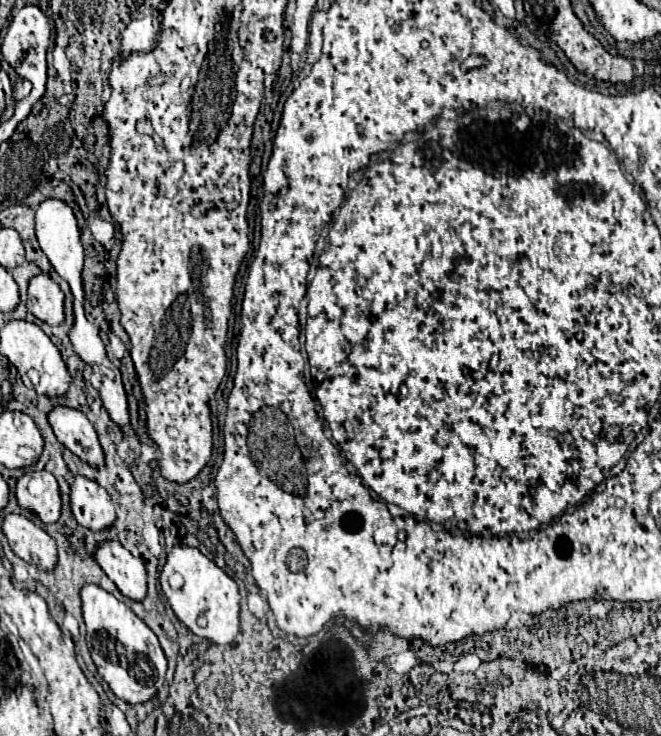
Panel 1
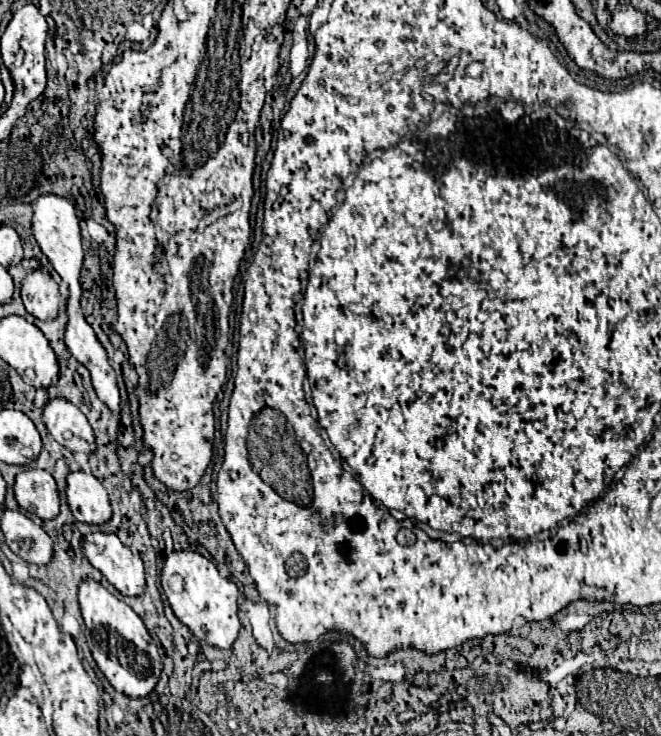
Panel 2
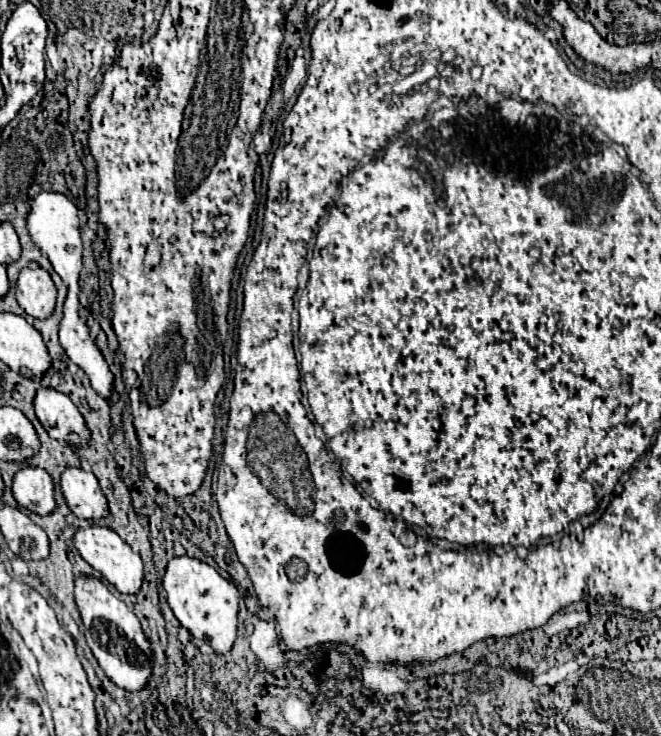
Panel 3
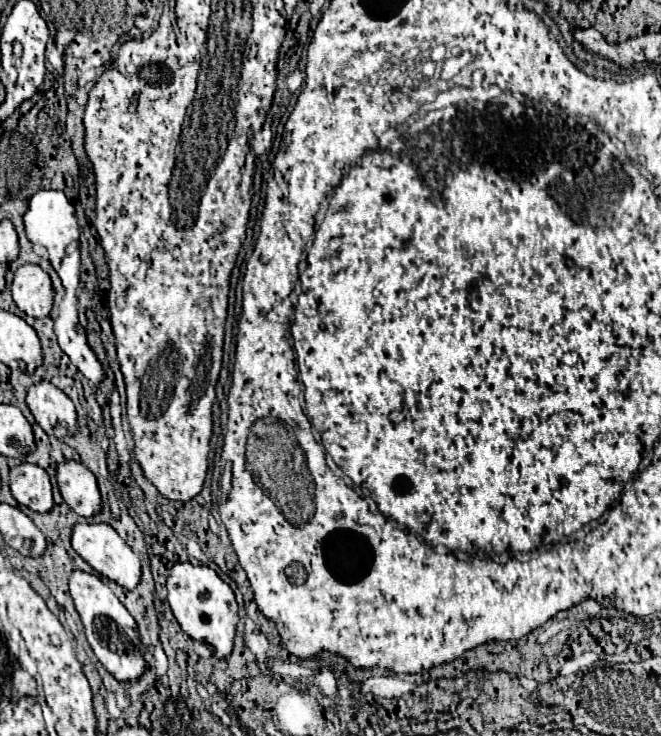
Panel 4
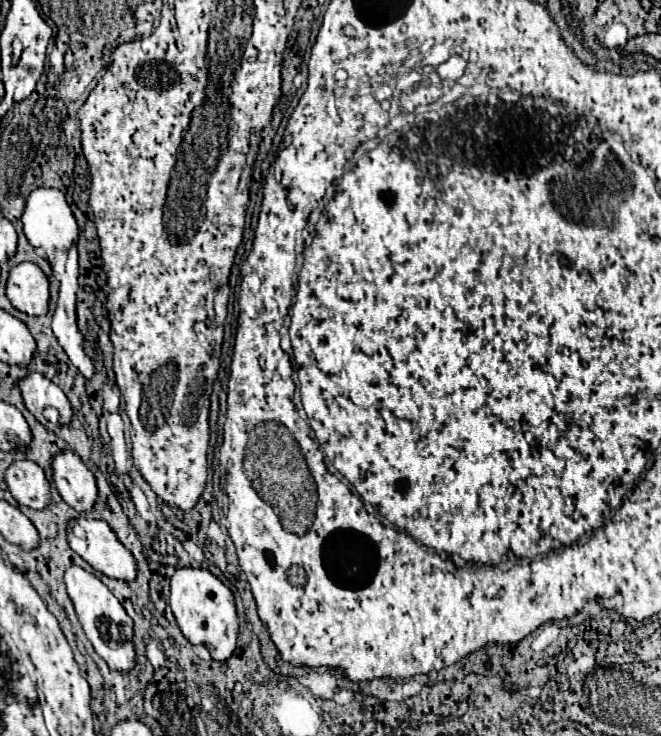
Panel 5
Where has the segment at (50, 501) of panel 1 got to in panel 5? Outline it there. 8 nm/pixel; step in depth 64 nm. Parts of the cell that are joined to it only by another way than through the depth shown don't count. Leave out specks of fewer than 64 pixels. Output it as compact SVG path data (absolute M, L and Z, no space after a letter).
M14 462L6 472L6 484L20 506L44 510L50 504L50 484L36 462Z

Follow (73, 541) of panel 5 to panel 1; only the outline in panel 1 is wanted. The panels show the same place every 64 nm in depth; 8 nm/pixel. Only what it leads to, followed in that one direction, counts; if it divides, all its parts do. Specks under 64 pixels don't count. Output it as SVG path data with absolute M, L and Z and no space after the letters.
M102 542L94 558L124 596L138 602L146 598L146 568L120 542Z

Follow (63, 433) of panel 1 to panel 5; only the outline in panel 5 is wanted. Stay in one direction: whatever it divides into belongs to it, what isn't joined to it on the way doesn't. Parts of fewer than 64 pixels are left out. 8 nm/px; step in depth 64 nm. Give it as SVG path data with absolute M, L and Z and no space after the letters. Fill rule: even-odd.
M32 372L28 378L24 378L24 380L18 382L18 384L20 384L20 390L22 390L22 398L24 398L26 408L34 414L34 418L36 418L40 424L46 426L46 430L54 432L54 430L70 424L70 420L72 420L70 400L66 398L66 394L64 394L52 380L48 380L48 378L42 376L42 374ZM44 408L56 408L56 410L58 410L58 414L60 414L58 424L60 424L60 426L54 426L54 424L50 424L50 422L44 418L44 414L42 414Z

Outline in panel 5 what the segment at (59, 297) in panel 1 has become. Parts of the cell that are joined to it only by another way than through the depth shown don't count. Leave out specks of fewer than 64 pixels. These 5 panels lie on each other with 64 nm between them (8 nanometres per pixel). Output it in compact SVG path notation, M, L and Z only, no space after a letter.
M34 262L18 264L8 278L6 294L16 310L30 316L44 316L48 312L48 278Z

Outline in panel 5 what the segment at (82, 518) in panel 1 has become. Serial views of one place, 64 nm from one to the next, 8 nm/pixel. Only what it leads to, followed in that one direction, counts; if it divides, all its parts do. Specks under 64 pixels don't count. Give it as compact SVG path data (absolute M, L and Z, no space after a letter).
M58 452L52 462L54 484L62 496L62 500L72 506L76 512L92 510L98 488L96 478L88 470L88 466L74 452Z

